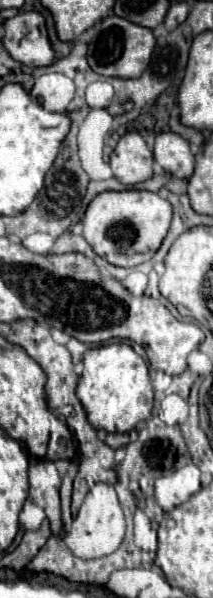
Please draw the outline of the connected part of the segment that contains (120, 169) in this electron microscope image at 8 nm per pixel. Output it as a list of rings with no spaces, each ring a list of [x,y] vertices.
[[[137,132],[125,134],[119,140],[117,148],[113,150],[113,156],[109,158],[115,178],[127,186],[133,186],[137,182],[151,178],[153,162],[155,162],[153,152],[149,150],[143,136]]]

